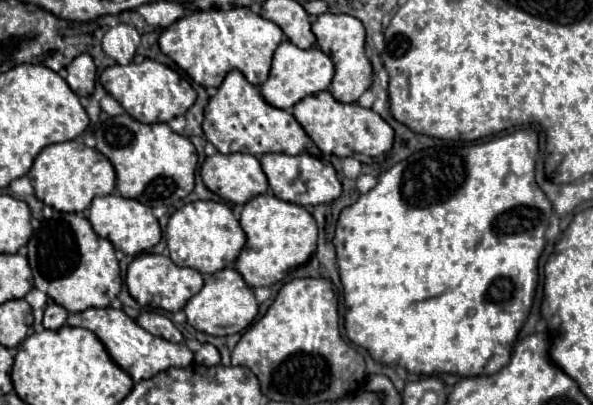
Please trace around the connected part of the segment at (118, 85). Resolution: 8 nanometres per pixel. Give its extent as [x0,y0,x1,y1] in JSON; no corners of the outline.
[101,59,197,123]

